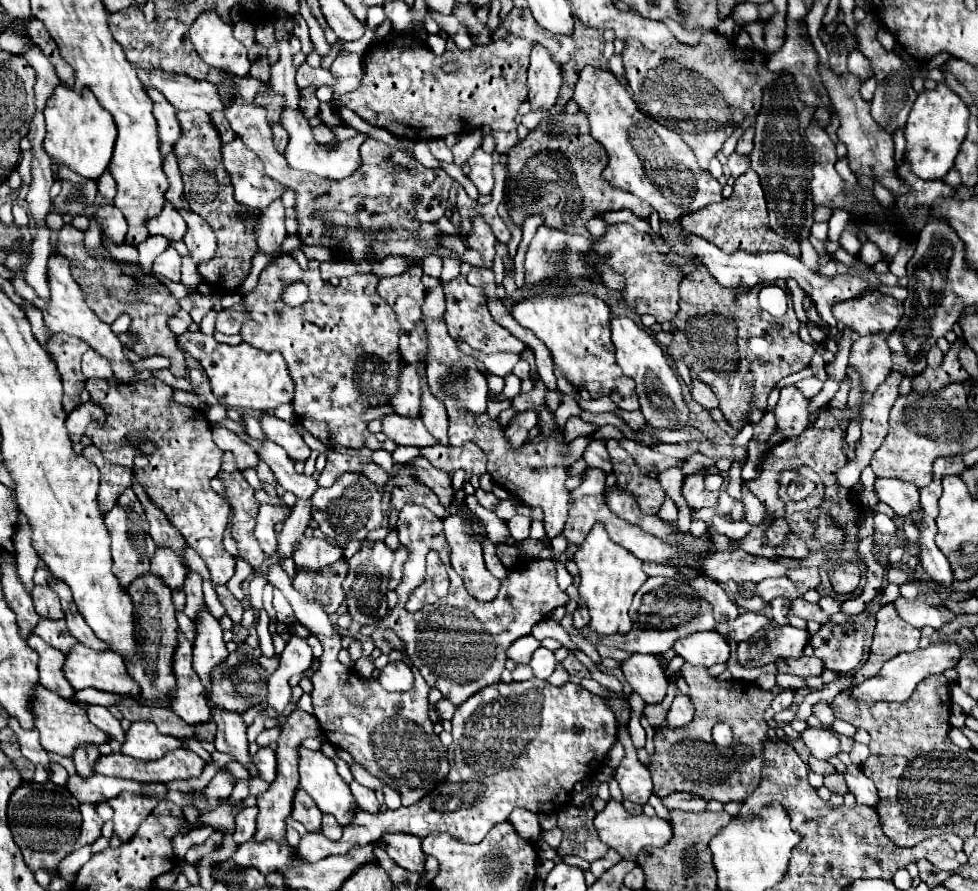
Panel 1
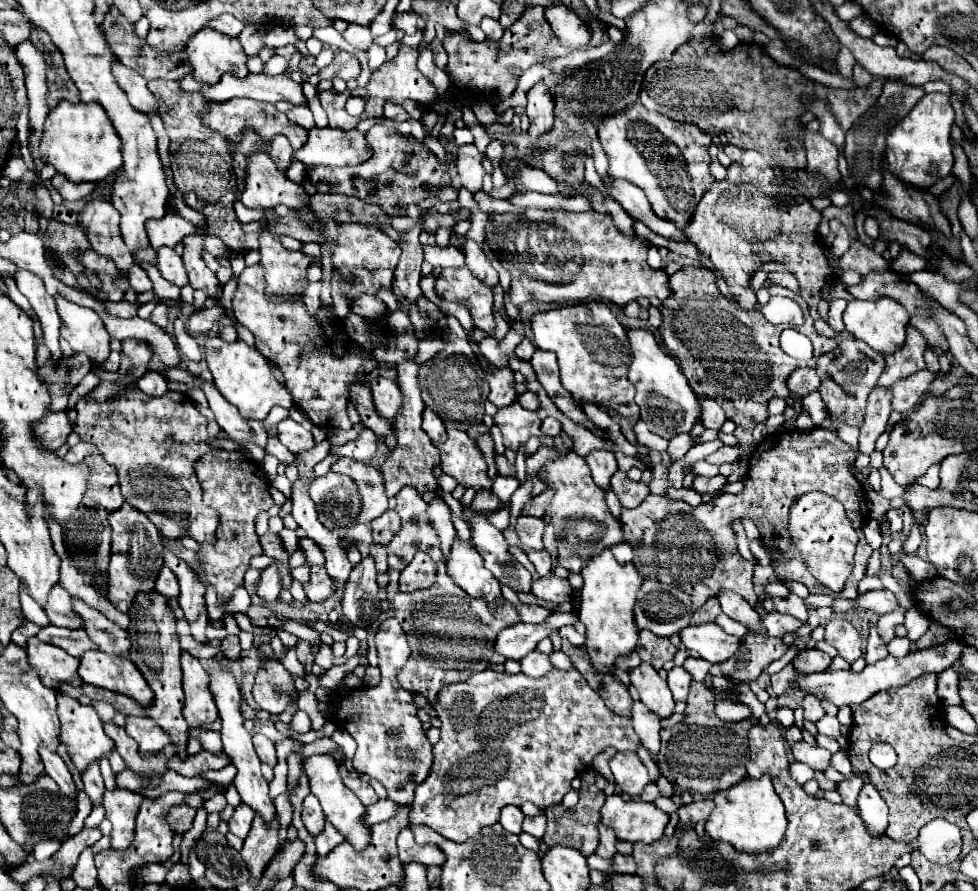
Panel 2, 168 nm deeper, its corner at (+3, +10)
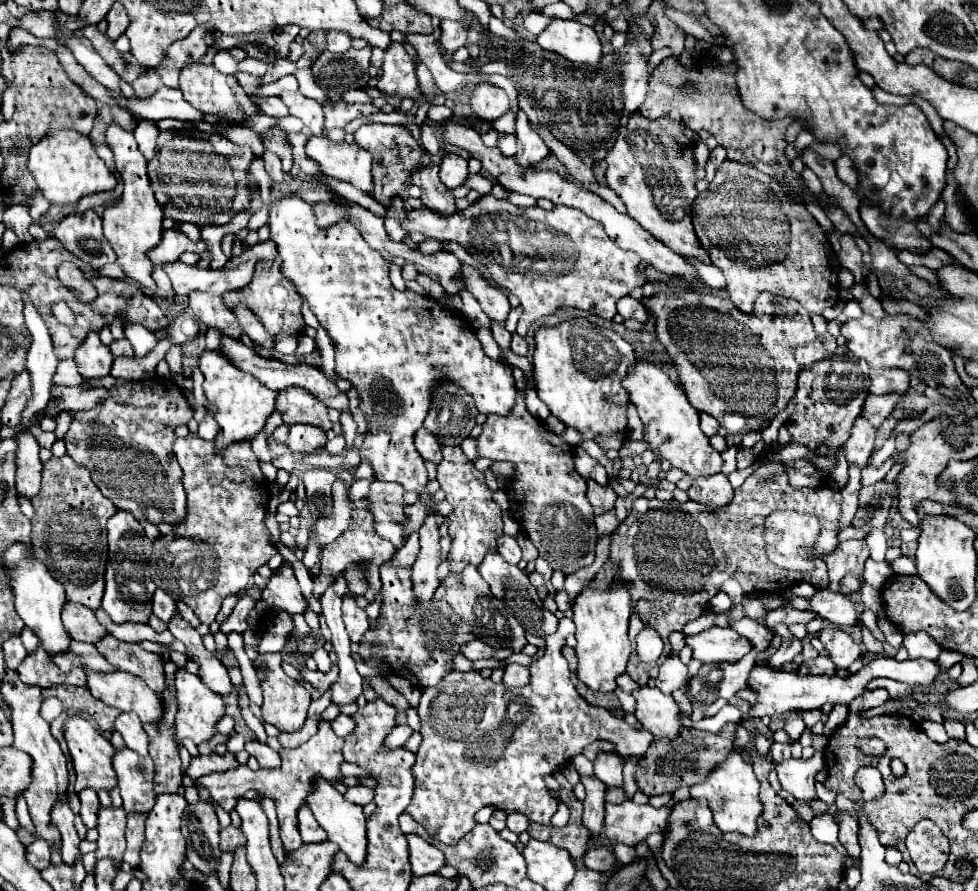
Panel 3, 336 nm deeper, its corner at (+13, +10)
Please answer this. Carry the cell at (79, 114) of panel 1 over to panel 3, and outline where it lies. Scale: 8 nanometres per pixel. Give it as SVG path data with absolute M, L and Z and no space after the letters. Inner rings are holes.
M57 131L29 149L29 165L39 191L53 205L75 205L81 197L113 191L117 179L111 175L109 167L97 157L89 137L77 131Z

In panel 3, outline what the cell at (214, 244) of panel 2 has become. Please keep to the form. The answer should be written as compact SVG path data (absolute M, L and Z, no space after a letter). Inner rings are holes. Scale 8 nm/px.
M167 229L163 231L163 239L161 243L149 253L149 259L153 265L165 265L165 263L173 263L181 257L181 253L185 251L195 251L195 253L205 253L207 245L201 241L193 243L187 239L185 233L177 231L177 229Z

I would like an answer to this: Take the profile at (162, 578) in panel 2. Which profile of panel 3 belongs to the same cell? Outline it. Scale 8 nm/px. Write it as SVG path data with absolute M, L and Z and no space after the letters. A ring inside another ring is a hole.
M157 589L155 595L153 595L153 613L163 623L169 623L171 621L171 615L175 615L175 611L177 611L177 605L175 605L173 597L169 593L165 593L163 589Z

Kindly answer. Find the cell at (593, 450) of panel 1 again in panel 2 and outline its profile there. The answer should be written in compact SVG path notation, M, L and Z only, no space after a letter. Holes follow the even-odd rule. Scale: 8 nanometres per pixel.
M591 451L585 457L585 461L587 461L587 465L589 465L591 473L593 473L595 483L599 487L603 487L603 489L609 489L609 479L617 469L615 455L611 451Z

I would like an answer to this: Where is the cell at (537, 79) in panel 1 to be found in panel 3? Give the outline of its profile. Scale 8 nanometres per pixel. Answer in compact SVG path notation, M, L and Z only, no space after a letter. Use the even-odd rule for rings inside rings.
M523 111L517 113L517 153L515 161L521 169L539 165L549 155L543 139L529 127L529 119Z

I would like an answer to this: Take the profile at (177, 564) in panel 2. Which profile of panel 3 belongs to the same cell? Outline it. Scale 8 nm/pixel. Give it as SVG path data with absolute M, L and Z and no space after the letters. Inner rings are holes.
M179 613L169 623L169 631L173 633L175 639L179 639L179 641L185 643L189 659L199 665L199 679L203 679L203 683L213 693L223 695L223 697L229 695L233 691L233 685L231 685L231 679L229 679L229 671L215 657L215 653L211 653L211 651L207 651L203 647L201 635L187 621L183 621L183 617Z

